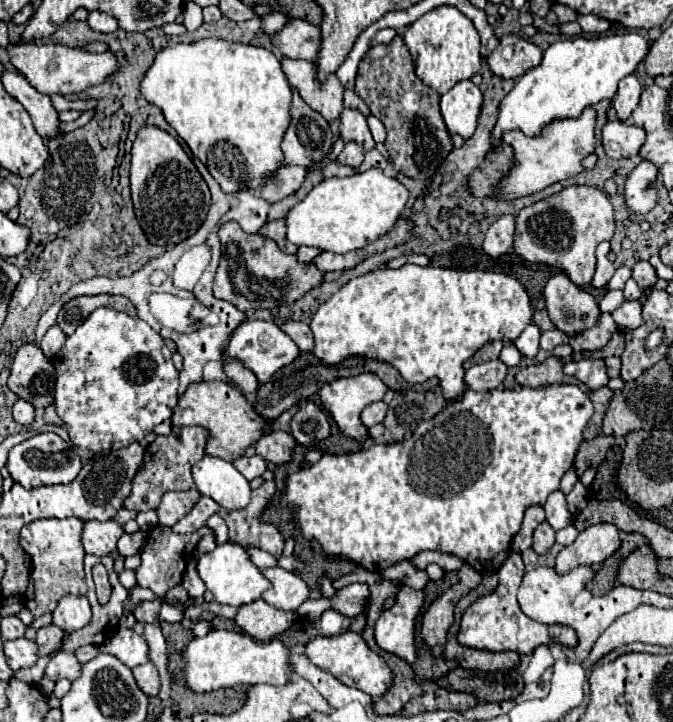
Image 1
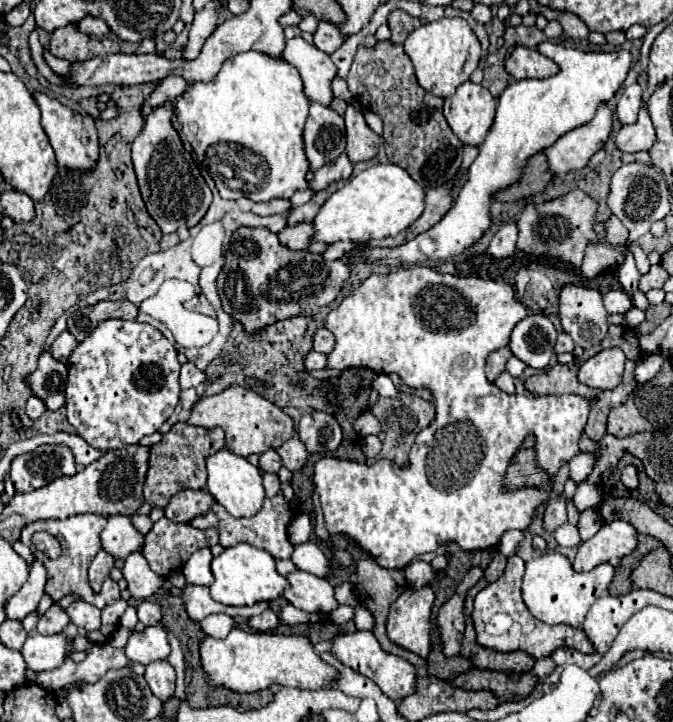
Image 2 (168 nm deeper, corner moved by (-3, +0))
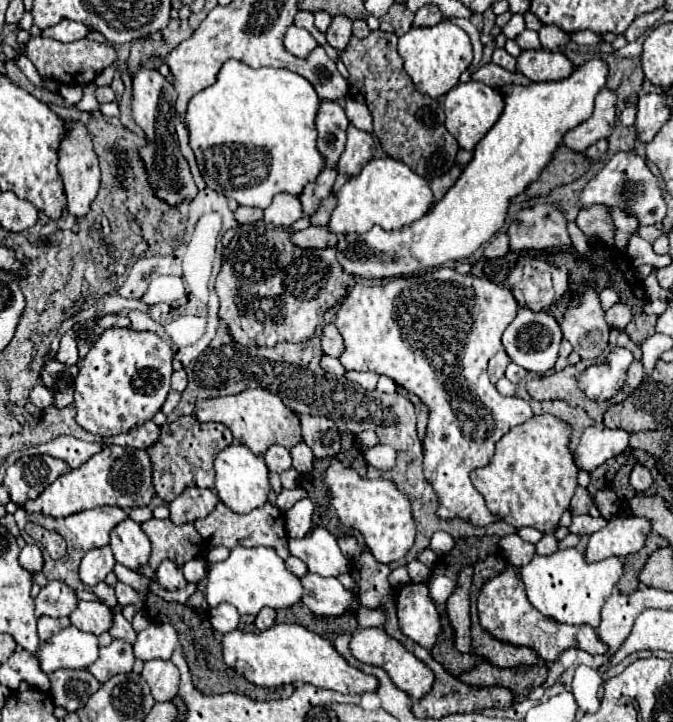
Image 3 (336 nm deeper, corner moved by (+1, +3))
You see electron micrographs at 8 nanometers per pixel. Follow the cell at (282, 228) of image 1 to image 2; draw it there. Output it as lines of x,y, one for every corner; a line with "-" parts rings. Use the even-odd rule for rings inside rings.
300,222
296,226
282,228
278,232
278,238
290,250
306,250
310,244
310,232
314,232
314,228
310,228
308,222

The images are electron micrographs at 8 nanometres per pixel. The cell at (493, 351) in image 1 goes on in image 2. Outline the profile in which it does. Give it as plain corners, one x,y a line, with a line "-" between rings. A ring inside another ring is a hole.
508,346
496,350
496,352
492,352
492,354
488,356
488,360
486,360
486,378
488,378
490,382
496,380
496,376
504,370
504,364
506,364
506,360
508,360
510,356
512,356
512,352
510,352

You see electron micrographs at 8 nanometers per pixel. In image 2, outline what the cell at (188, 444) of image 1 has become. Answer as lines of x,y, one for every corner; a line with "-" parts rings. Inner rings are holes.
178,422
168,434
162,436
158,444
150,448
149,468
144,480
144,500
152,508
164,508
174,492
180,490
202,490
206,486
206,456
218,452
224,446
222,428
202,428

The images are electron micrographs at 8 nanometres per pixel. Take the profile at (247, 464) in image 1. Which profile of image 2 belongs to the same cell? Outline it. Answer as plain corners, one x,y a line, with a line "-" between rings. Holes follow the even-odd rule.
268,450
268,452
260,454
258,468
260,468
262,472
272,472
272,474
276,474
276,472
280,470
280,466
282,466
282,462
280,462
280,456
276,454
276,450

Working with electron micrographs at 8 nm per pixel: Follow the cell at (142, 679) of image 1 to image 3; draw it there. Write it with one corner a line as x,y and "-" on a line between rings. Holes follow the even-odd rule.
154,659
144,663
144,681
150,685
156,701
170,701
180,687
180,673
172,661

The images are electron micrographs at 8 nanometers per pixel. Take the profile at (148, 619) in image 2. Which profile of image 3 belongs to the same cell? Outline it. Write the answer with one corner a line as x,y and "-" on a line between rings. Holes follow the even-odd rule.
118,581
116,587
114,587
114,591
116,591
116,599
118,599
120,605
134,603
138,609
144,607
144,595
142,595
142,593
136,593
130,585
124,585
124,583

